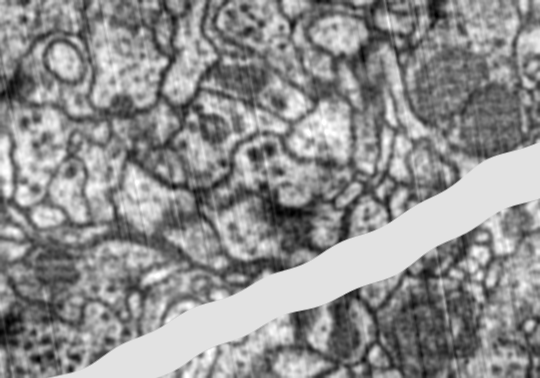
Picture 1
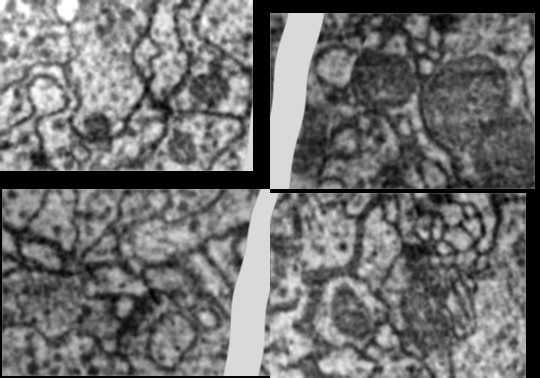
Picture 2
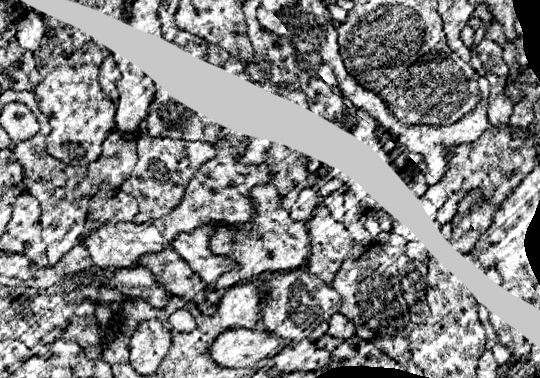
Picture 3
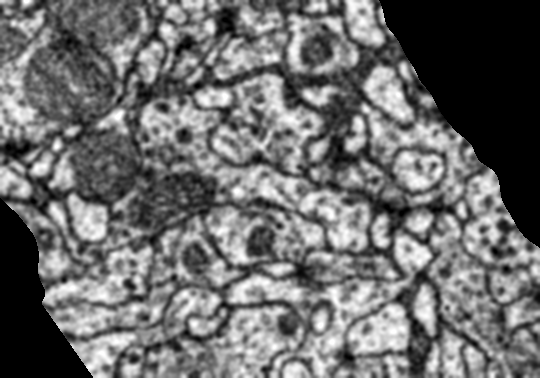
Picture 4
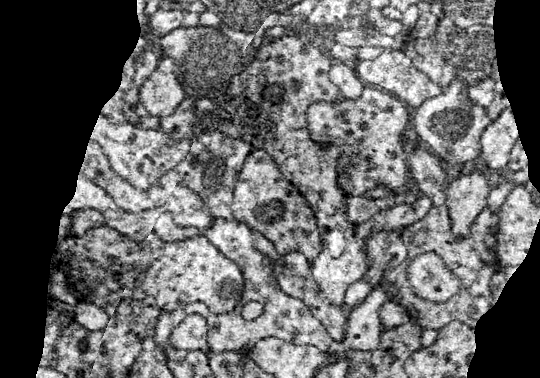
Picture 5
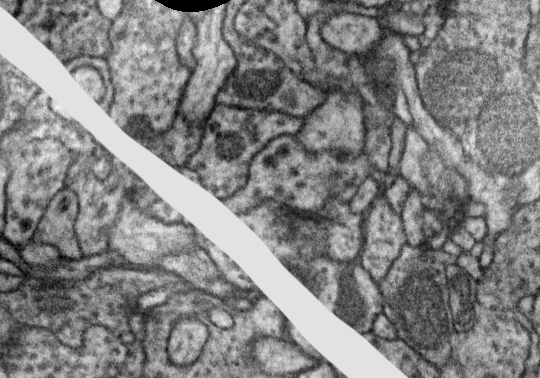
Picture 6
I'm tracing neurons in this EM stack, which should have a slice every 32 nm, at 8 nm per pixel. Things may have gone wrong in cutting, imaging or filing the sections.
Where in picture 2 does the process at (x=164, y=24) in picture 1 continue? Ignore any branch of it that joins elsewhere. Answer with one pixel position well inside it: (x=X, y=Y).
(x=145, y=51)

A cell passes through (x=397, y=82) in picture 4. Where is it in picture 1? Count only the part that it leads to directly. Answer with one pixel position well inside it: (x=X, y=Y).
(x=301, y=365)

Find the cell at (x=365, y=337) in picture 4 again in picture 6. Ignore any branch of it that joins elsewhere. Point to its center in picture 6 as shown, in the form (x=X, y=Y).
(x=56, y=227)

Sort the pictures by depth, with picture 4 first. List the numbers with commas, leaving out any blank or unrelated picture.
4, 5, 2, 3, 6, 1

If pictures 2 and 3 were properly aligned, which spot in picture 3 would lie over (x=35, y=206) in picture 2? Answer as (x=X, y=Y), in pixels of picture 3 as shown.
(x=1, y=224)

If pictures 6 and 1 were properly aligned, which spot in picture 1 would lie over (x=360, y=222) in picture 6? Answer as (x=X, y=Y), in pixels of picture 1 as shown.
(x=344, y=215)

